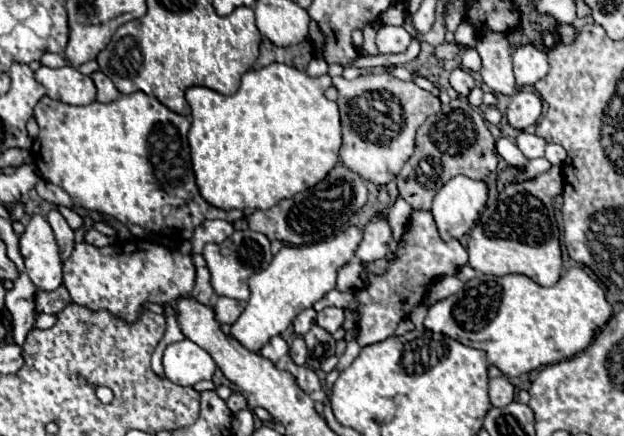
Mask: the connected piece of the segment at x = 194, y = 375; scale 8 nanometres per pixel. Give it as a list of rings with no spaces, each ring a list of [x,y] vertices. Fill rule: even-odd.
[[[191,340],[173,342],[163,352],[165,376],[179,386],[193,386],[199,380],[211,380],[215,362],[201,346]]]

